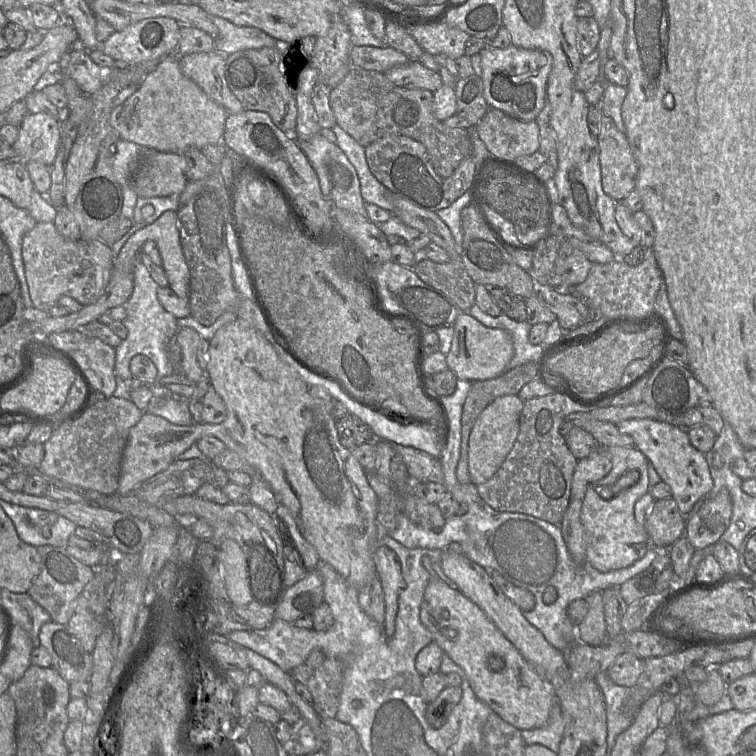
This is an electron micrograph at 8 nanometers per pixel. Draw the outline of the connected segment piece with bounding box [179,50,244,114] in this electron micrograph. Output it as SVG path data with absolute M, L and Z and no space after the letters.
M216 50L193 53L180 57L179 67L184 76L194 81L228 114L238 114L244 109L226 81L226 59L227 55Z

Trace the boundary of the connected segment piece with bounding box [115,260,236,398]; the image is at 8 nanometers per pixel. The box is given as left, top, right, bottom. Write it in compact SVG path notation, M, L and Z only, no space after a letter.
M138 260L135 267L134 290L131 297L123 305L127 315L121 322L127 328L128 336L115 348L115 374L120 375L126 380L132 379L133 376L129 368L130 361L135 355L144 355L148 357L157 368L157 378L153 384L149 384L154 398L168 398L174 396L171 395L168 389L160 386L159 380L174 373L173 366L168 357L168 342L176 335L178 329L183 327L192 328L196 330L203 339L210 341L222 326L233 322L236 316L232 312L225 312L211 326L201 325L192 316L176 319L158 300L158 287L159 285L151 277L145 265Z

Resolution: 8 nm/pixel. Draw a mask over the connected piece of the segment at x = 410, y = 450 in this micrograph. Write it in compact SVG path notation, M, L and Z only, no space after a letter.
M390 443L401 456L411 478L411 483L444 483L444 473L439 458L413 447Z

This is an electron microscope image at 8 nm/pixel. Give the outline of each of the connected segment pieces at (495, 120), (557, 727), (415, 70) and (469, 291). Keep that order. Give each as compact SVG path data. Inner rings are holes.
M489 108L476 125L476 131L492 155L513 163L520 156L539 151L539 127L535 120L524 122Z
M555 701L551 715L546 725L532 730L523 730L521 735L526 746L541 745L558 753L564 734L564 719L562 709Z
M409 61L381 73L384 73L395 85L408 89L435 92L444 85L438 73L426 68L419 61Z
M422 260L412 268L418 278L451 299L461 312L475 304L475 283L460 260L434 263Z

